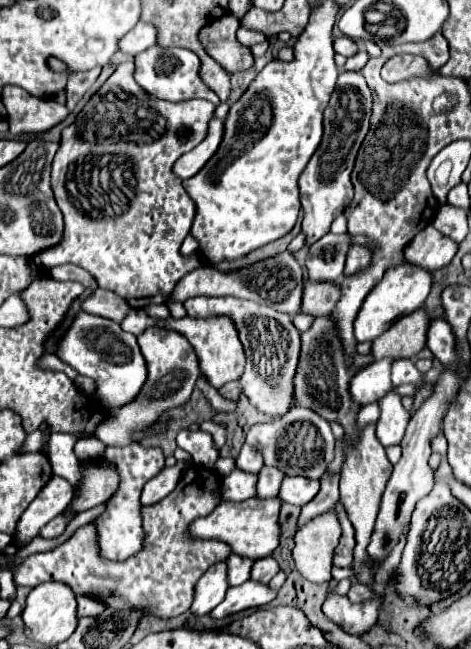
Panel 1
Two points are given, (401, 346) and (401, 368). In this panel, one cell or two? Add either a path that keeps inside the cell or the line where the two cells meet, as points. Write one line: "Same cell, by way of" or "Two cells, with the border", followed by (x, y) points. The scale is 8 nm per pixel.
Two cells, with the border (393, 360), (401, 358), (416, 359)

